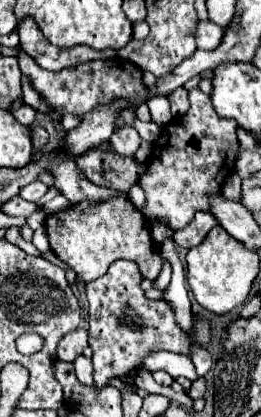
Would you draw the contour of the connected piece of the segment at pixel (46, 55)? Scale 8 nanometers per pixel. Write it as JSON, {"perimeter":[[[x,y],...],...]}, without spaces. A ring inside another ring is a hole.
{"perimeter":[[[25,18],[25,22],[19,22],[17,32],[23,52],[35,58],[35,62],[45,70],[61,70],[89,60],[109,60],[117,56],[115,50],[89,50],[89,46],[73,46],[73,50],[61,50],[47,42],[33,18]]]}

